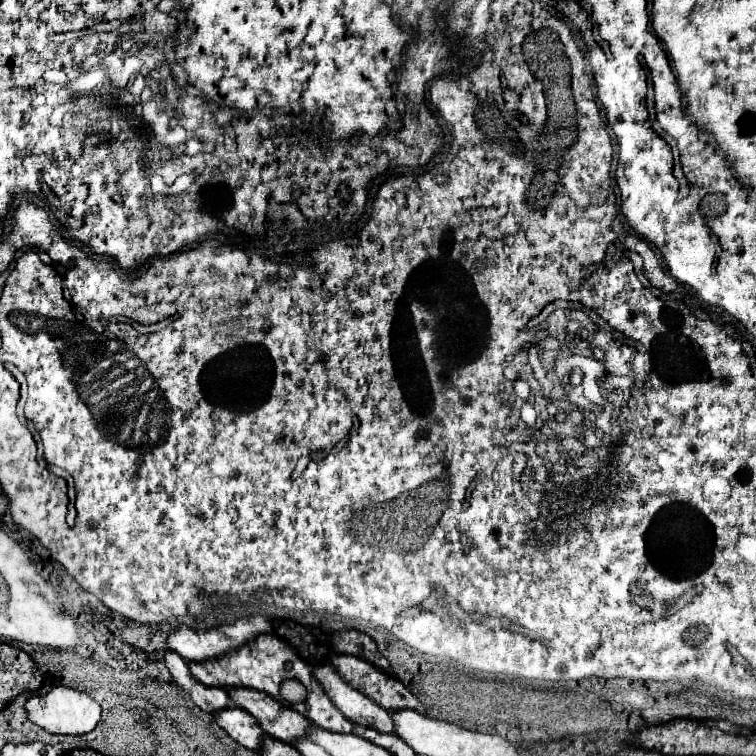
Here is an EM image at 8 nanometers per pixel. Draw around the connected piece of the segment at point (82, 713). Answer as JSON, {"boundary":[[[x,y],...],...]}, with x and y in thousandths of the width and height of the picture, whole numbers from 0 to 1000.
{"boundary":[[[73,907],[67,915],[62,915],[57,921],[38,923],[33,929],[33,939],[36,939],[36,950],[44,958],[60,963],[62,968],[67,968],[67,971],[97,971],[97,974],[120,968],[128,960],[131,944],[134,944],[134,934],[123,923],[118,923],[115,918],[102,915],[97,910],[89,910],[89,907]]]}

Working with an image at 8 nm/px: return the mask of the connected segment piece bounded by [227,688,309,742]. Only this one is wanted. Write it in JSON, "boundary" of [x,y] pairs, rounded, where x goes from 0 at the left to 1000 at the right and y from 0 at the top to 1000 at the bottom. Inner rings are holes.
{"boundary":[[[300,910],[306,926],[337,947],[340,958],[361,976],[372,981],[388,981],[401,976],[409,963],[409,952],[396,942],[369,931],[351,915],[335,910]]]}

